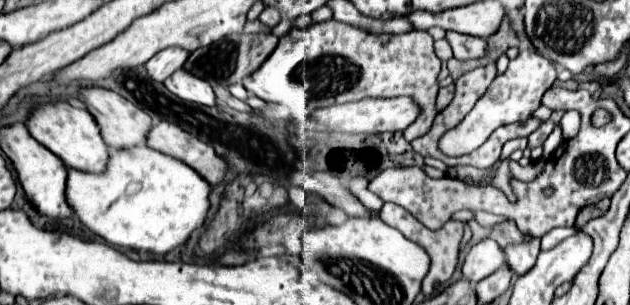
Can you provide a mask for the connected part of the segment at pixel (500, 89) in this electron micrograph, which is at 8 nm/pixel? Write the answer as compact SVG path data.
M522 48L520 54L514 60L510 60L506 72L498 74L492 80L484 96L480 96L480 100L466 114L466 118L458 126L450 128L440 136L438 148L446 156L464 156L476 150L480 144L484 144L490 132L494 132L494 128L528 120L542 106L542 96L554 84L554 80L556 80L556 66L550 64L550 60L546 60L544 56L530 52L528 48Z

